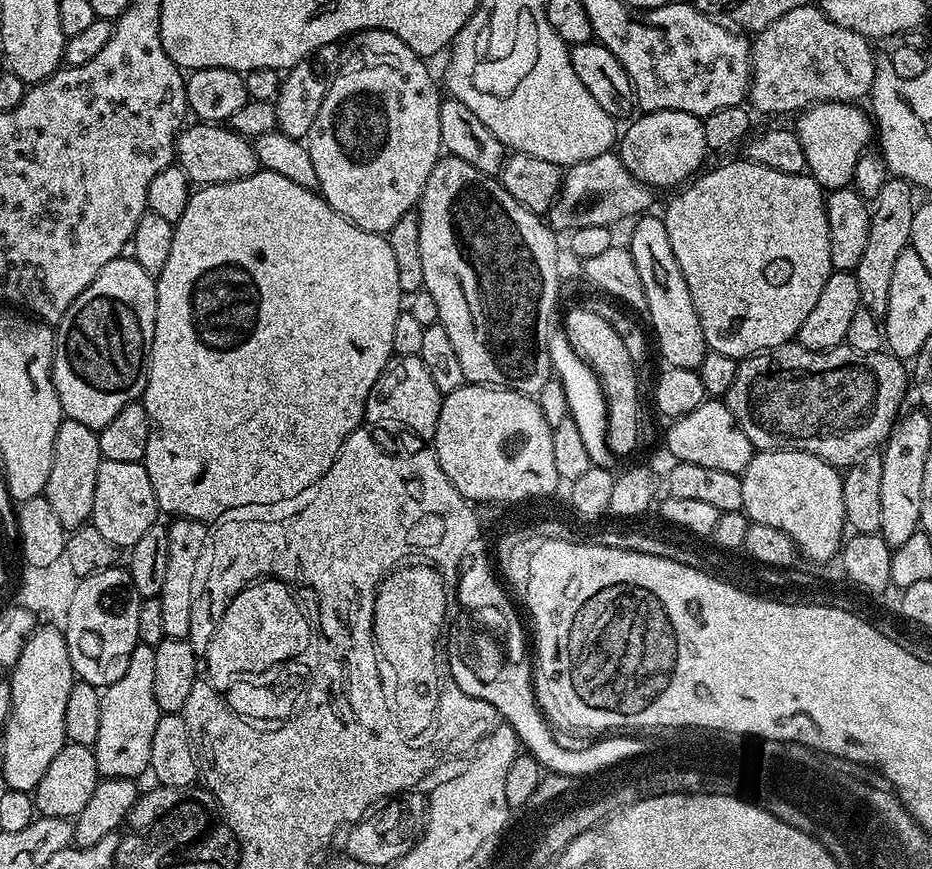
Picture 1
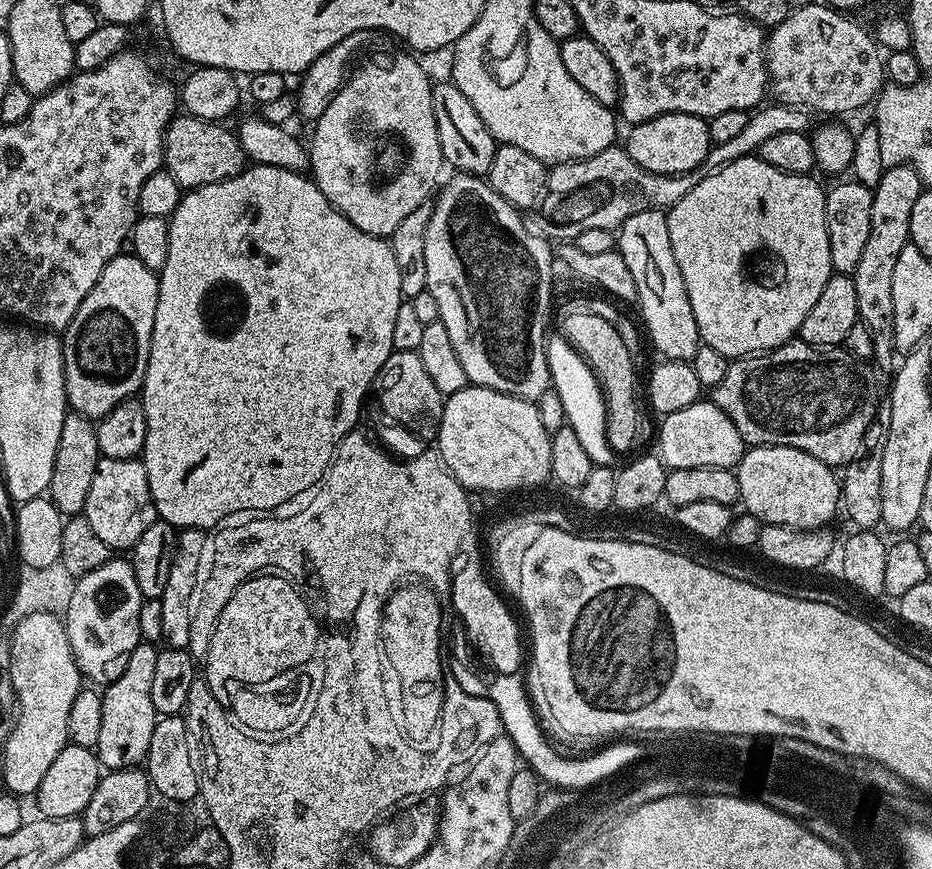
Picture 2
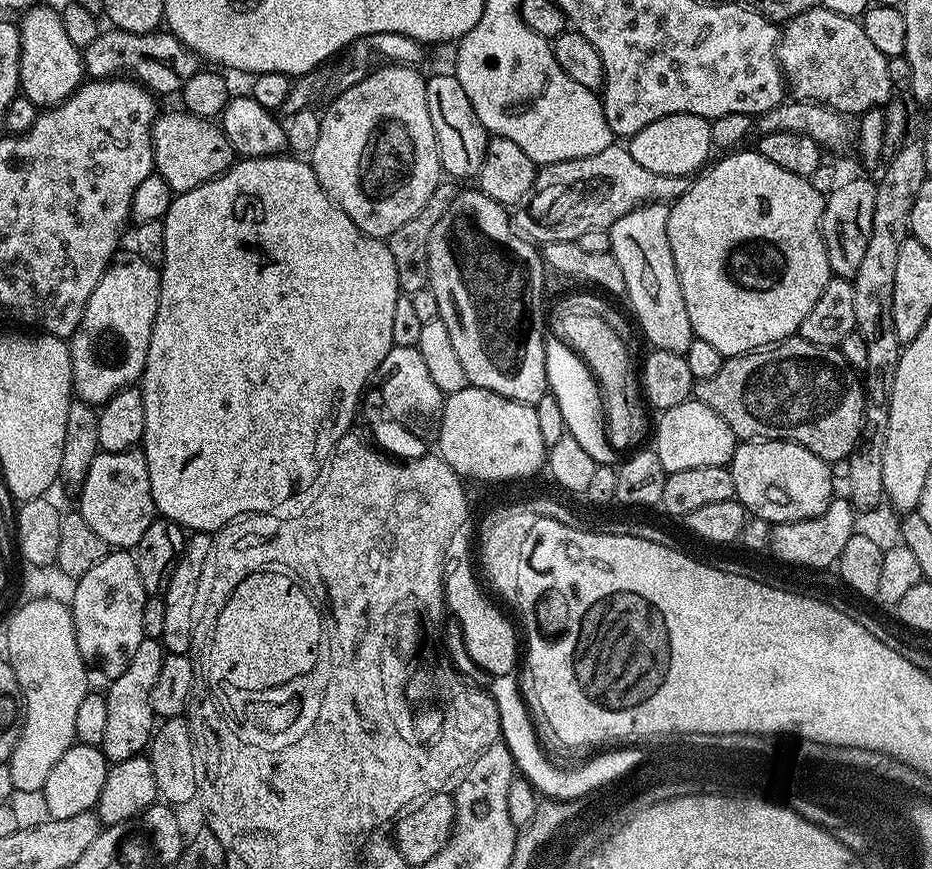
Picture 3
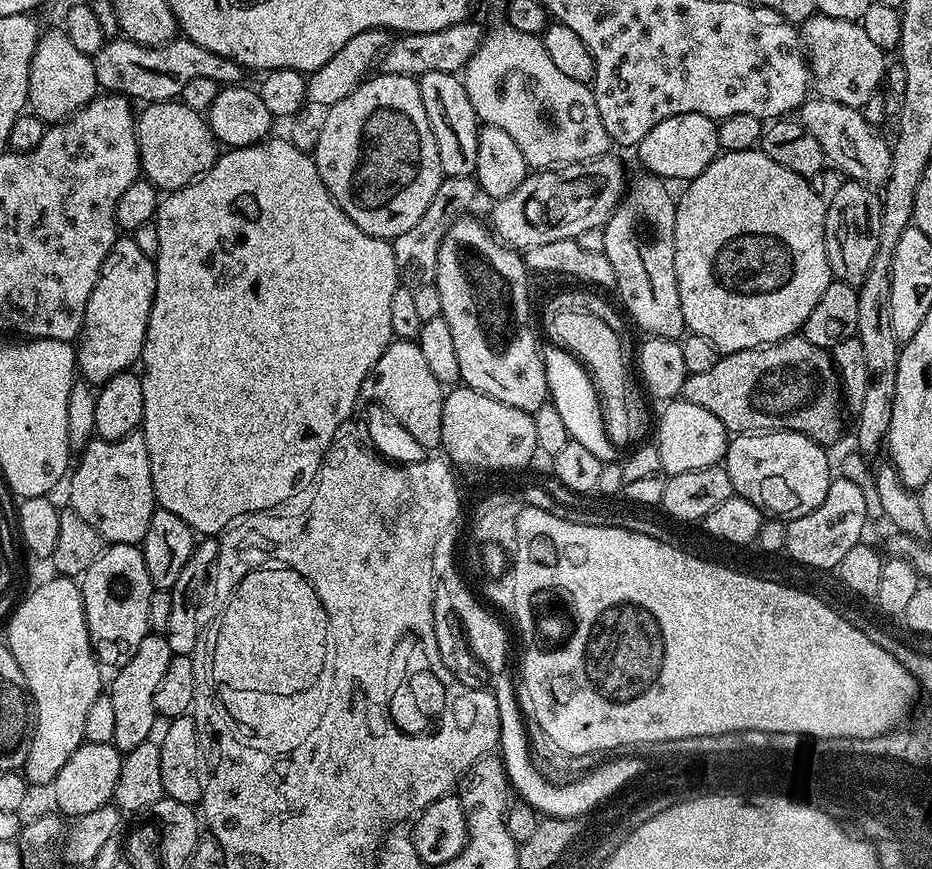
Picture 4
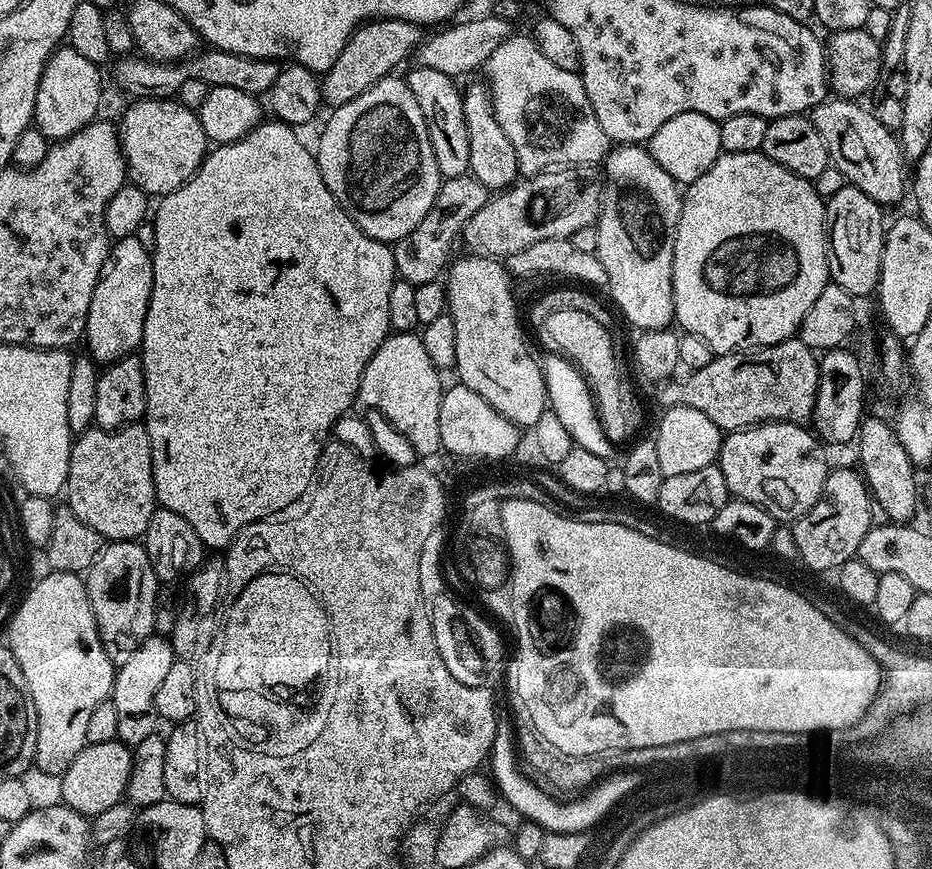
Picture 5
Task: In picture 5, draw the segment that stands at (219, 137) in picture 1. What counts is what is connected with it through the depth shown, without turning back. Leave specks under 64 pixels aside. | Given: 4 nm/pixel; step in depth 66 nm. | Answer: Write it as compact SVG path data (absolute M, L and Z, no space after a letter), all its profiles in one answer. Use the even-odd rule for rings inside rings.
M140 98L132 104L124 112L124 117L118 120L118 131L120 133L120 149L124 151L124 167L126 169L126 176L131 183L134 183L141 188L142 191L148 193L149 197L159 198L161 196L168 196L174 190L178 190L181 186L192 177L200 168L201 162L210 151L210 141L206 130L202 130L202 122L199 115L193 109L188 108L185 104L181 104L176 98Z

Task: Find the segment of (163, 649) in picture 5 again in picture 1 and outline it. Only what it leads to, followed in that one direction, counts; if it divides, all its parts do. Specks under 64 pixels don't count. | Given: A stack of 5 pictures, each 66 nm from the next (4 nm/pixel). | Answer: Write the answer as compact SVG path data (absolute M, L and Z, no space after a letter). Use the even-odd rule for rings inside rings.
M137 644L130 654L130 666L126 674L109 688L103 689L100 698L98 738L94 745L96 769L101 777L114 780L140 778L150 768L150 742L154 742L154 726L162 715L154 698L154 654L150 644Z

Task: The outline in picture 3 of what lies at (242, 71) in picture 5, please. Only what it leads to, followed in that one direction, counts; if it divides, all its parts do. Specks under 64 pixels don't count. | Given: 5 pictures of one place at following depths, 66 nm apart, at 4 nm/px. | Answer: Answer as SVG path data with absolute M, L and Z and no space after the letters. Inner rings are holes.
M112 26L100 31L98 38L82 49L82 55L85 73L91 79L111 80L125 76L144 85L153 94L179 93L184 84L190 82L190 78L194 78L194 74L202 68L200 57L167 30L130 34L118 26Z

